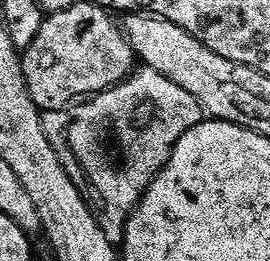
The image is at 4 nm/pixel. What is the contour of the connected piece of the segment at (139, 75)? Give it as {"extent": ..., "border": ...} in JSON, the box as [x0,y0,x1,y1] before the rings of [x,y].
{"extent":[42,67,205,243],"border":[[[140,67],[127,81],[121,81],[111,89],[66,109],[47,110],[42,120],[58,159],[66,167],[70,179],[76,184],[84,200],[92,206],[92,214],[98,219],[102,231],[106,231],[106,239],[120,243],[124,240],[128,218],[132,216],[152,180],[166,167],[178,139],[182,139],[186,131],[198,127],[205,117],[204,109],[198,99],[190,95],[190,91],[182,91],[178,83],[166,79],[166,75],[158,75],[158,71]]]}

